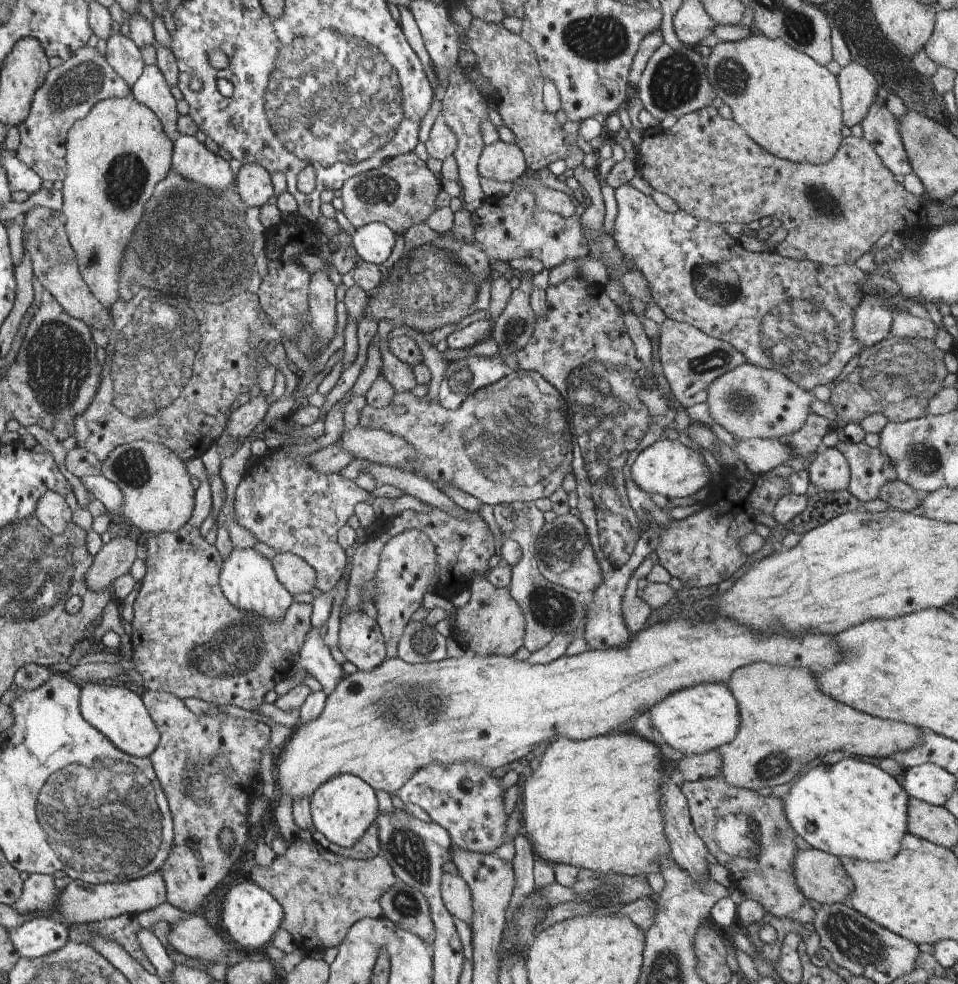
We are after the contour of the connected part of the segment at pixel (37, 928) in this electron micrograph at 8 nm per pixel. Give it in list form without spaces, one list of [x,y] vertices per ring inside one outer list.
[[[35,917],[9,930],[14,949],[25,959],[61,951],[70,942],[68,926],[50,917]]]

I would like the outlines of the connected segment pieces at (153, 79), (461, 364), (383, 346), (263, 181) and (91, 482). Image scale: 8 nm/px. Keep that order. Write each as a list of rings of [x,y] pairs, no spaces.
[[[145,66],[144,75],[132,86],[132,94],[141,104],[148,106],[160,118],[170,140],[176,141],[181,135],[177,130],[180,115],[177,112],[177,101],[170,92],[171,85],[162,70],[156,66]]]
[[[502,356],[492,357],[450,361],[438,388],[437,402],[446,409],[457,410],[480,388],[498,383],[509,370]]]
[[[388,319],[378,322],[377,335],[379,336],[379,348],[383,360],[381,373],[395,392],[411,392],[417,385],[413,372],[414,366],[401,362],[394,354],[391,354],[388,334],[393,330],[394,324]]]
[[[258,164],[242,166],[238,172],[237,194],[246,202],[248,208],[265,206],[274,194],[272,182],[266,168]]]
[[[82,476],[82,485],[88,492],[92,493],[96,500],[106,507],[106,511],[115,520],[121,519],[124,496],[120,488],[104,478],[104,476]]]

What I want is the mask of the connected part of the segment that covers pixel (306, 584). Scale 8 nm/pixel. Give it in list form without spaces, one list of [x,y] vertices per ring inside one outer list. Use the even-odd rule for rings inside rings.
[[[277,553],[273,559],[273,568],[277,570],[278,581],[293,595],[310,593],[316,587],[314,568],[293,553]]]

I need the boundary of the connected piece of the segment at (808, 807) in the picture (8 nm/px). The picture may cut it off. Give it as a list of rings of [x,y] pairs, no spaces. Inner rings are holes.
[[[846,756],[836,764],[820,764],[800,774],[788,793],[782,798],[786,820],[795,834],[804,839],[812,849],[817,849],[838,858],[847,857],[868,862],[892,860],[901,848],[900,842],[907,834],[909,796],[896,778],[879,766]]]

